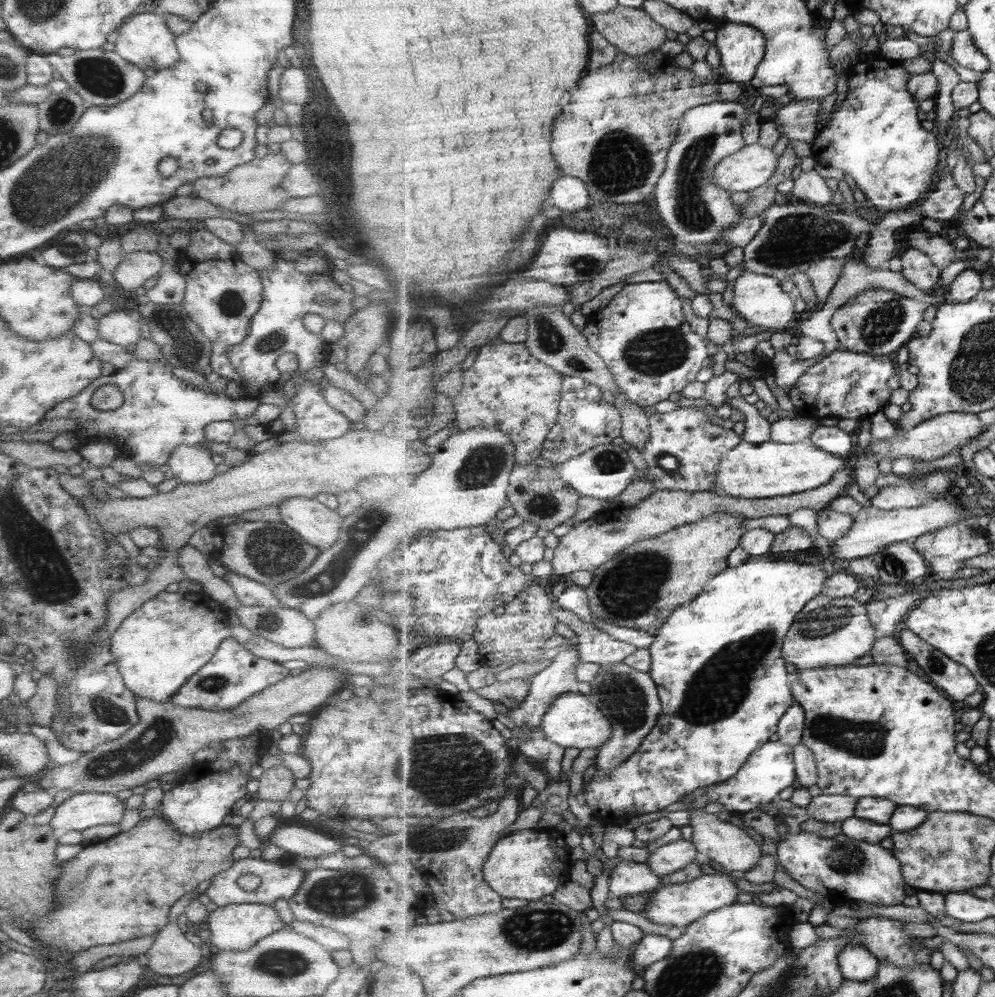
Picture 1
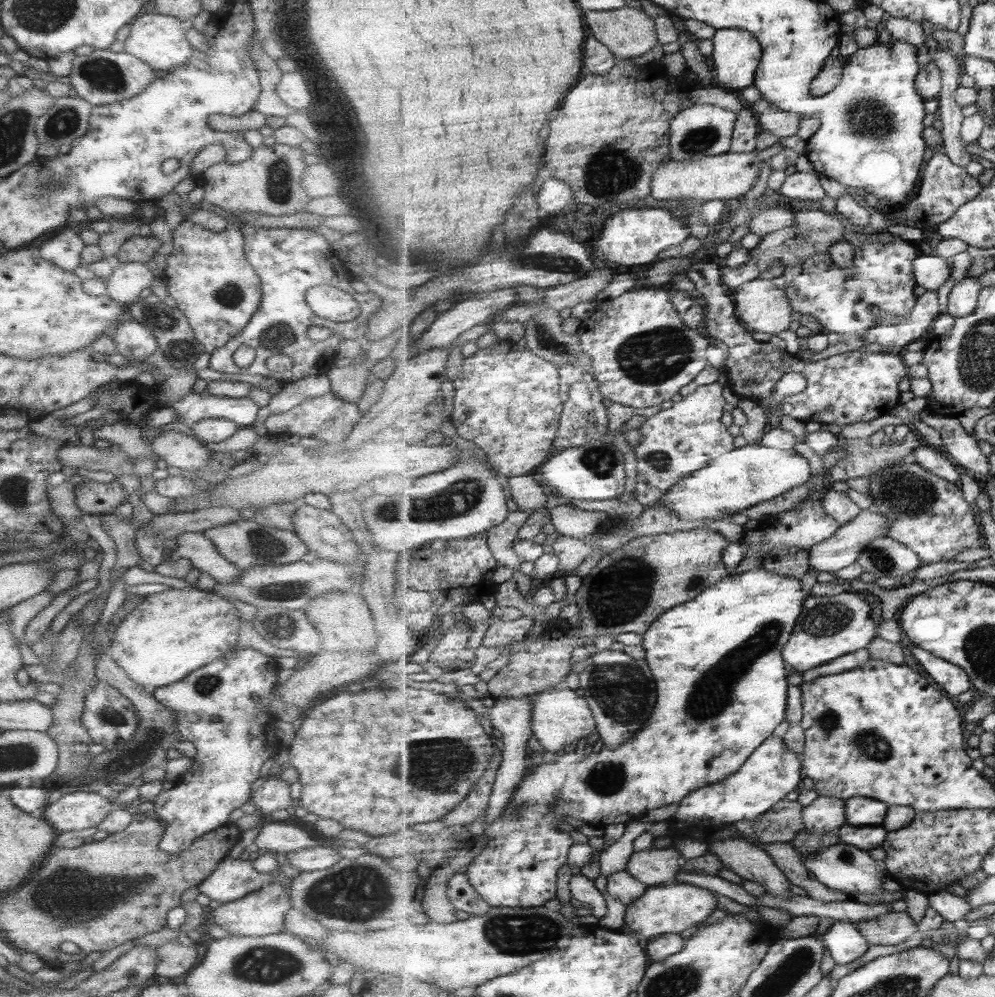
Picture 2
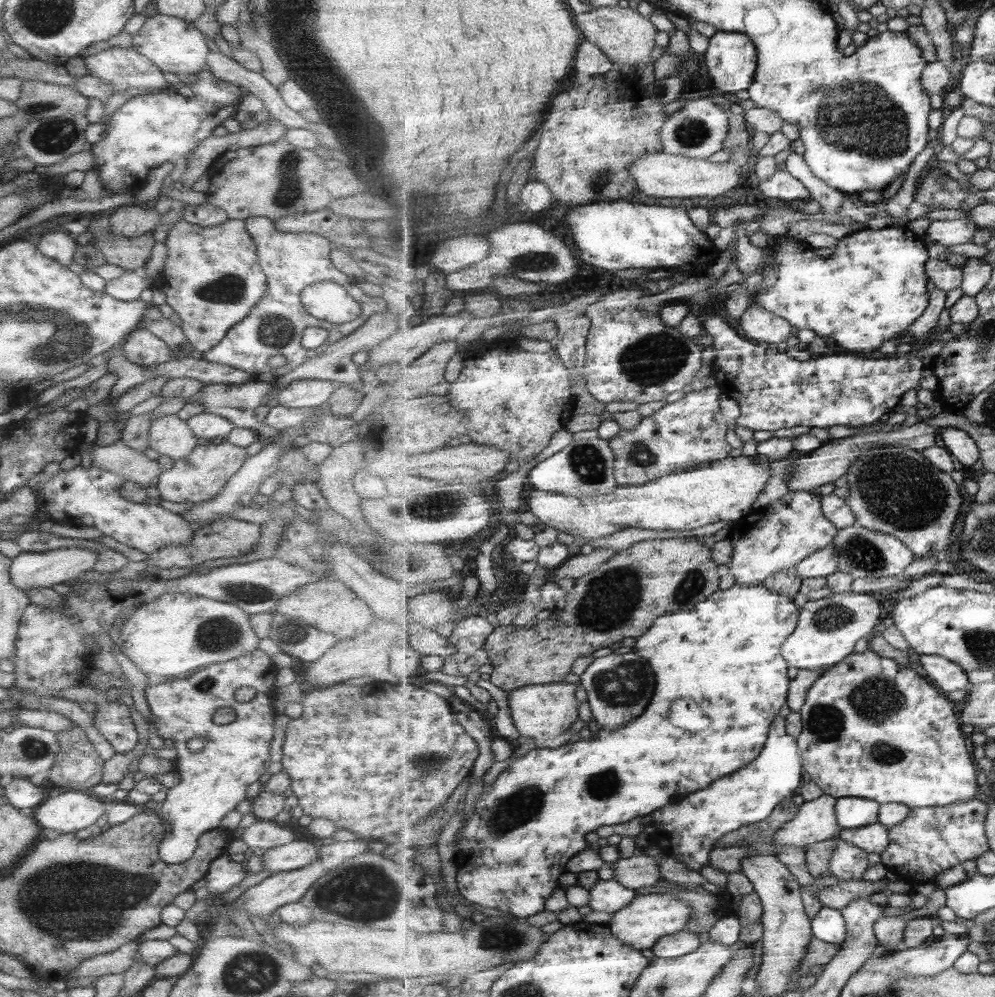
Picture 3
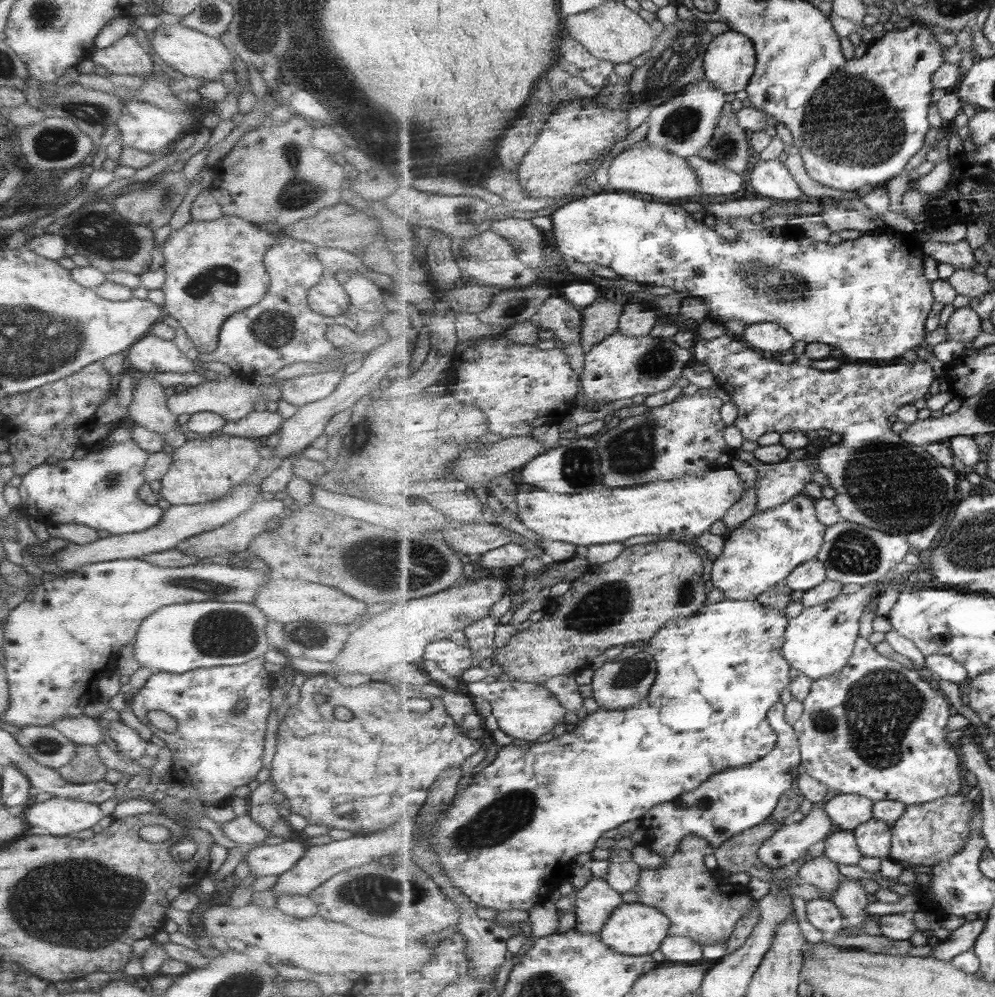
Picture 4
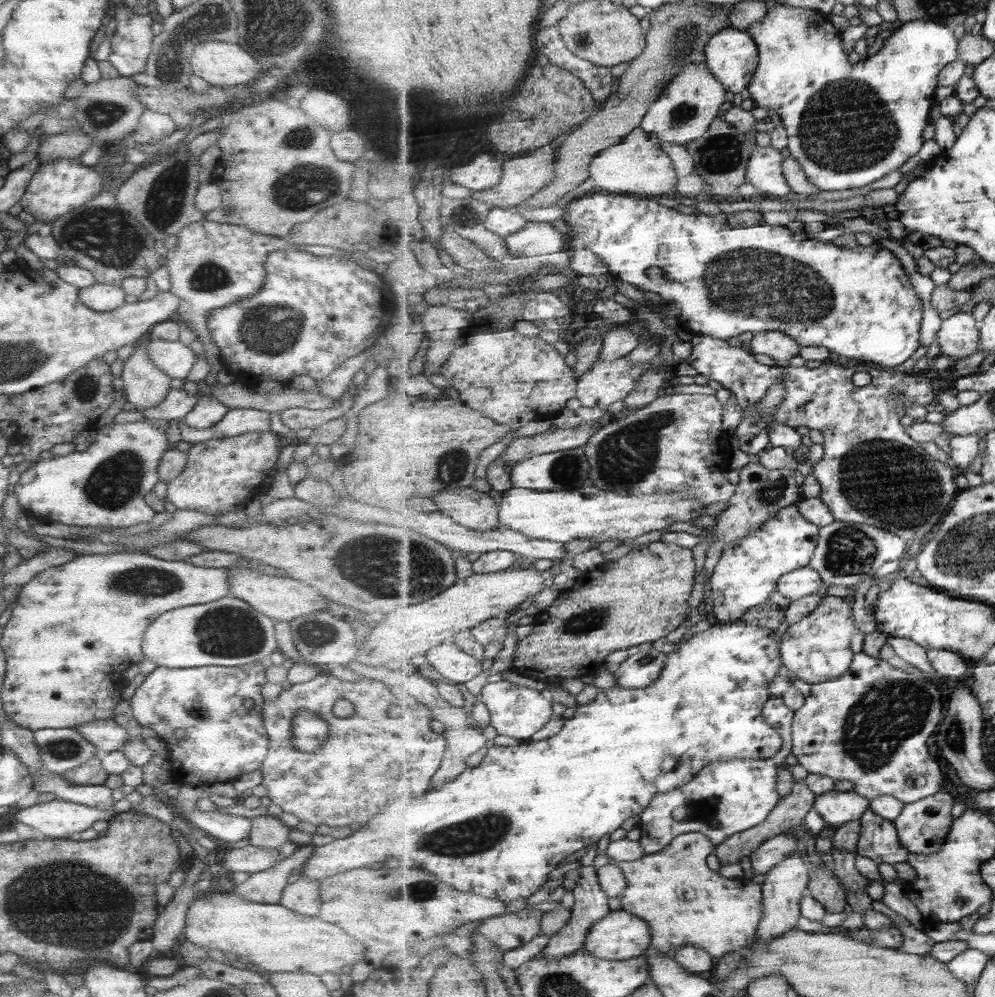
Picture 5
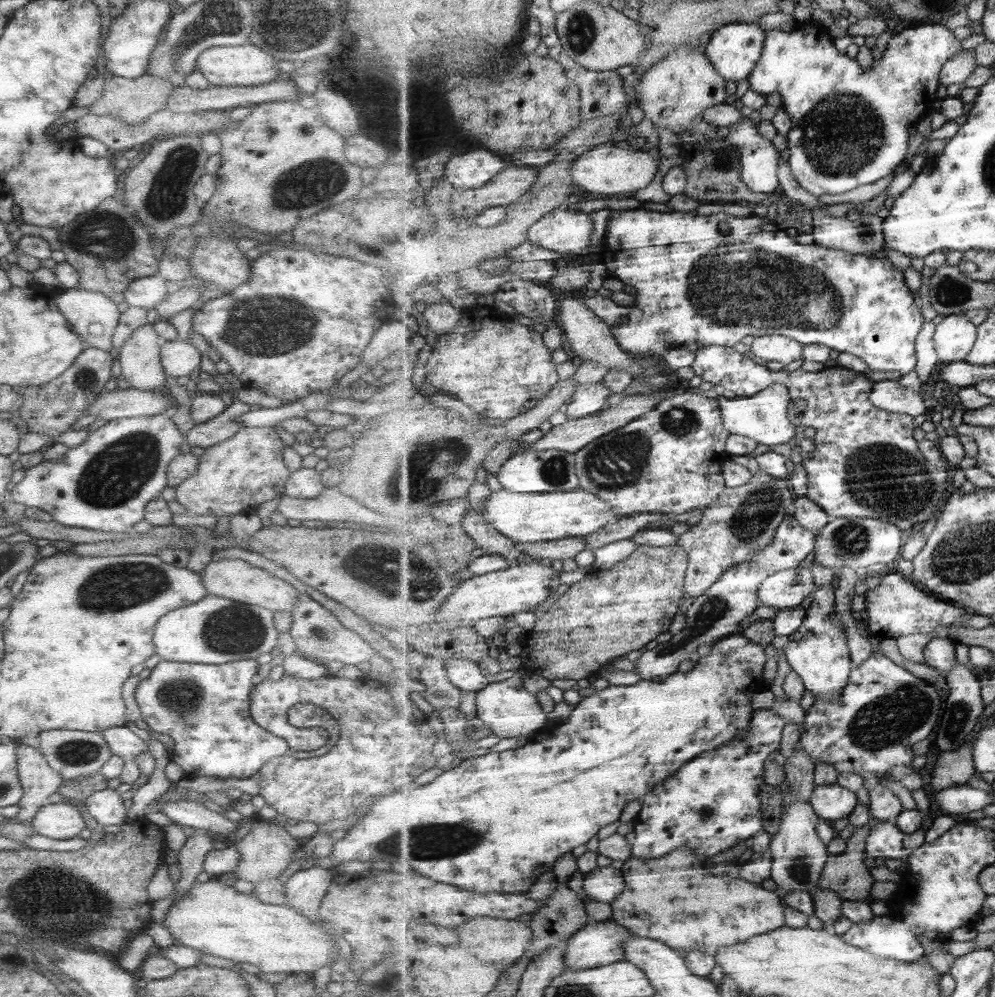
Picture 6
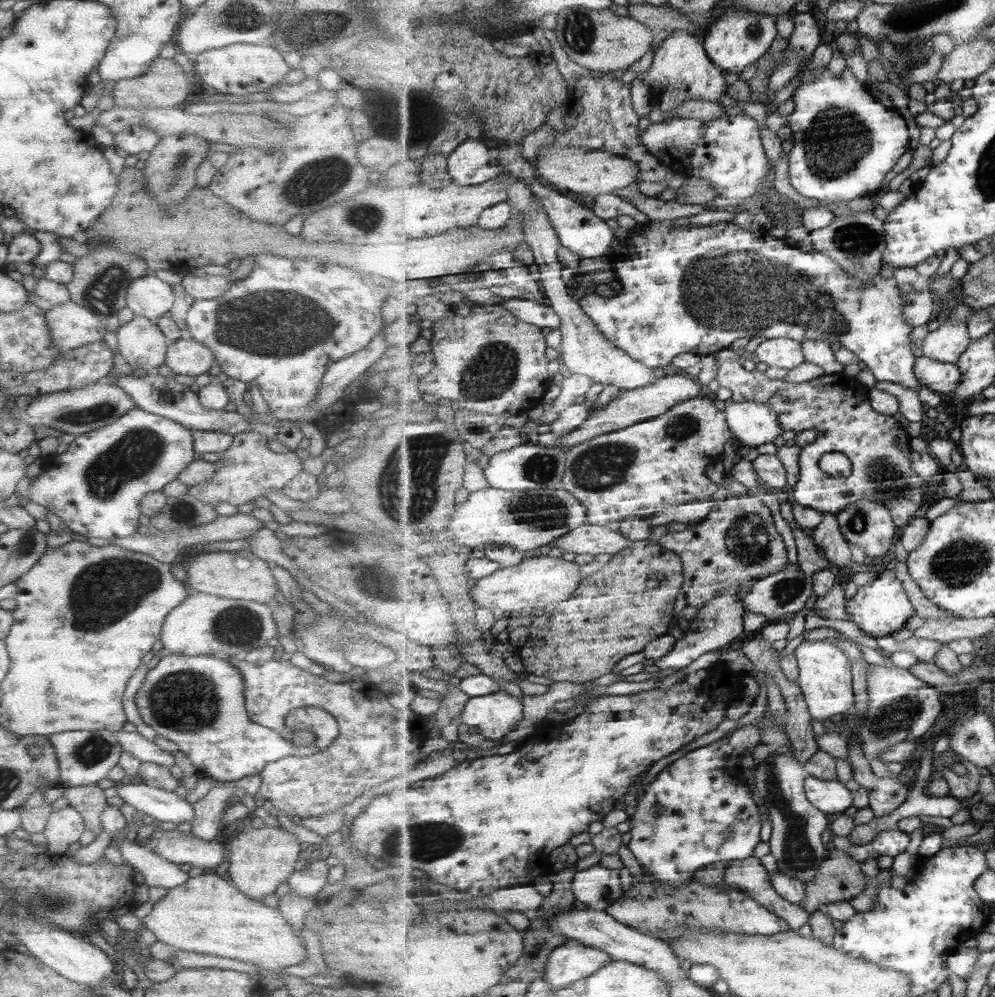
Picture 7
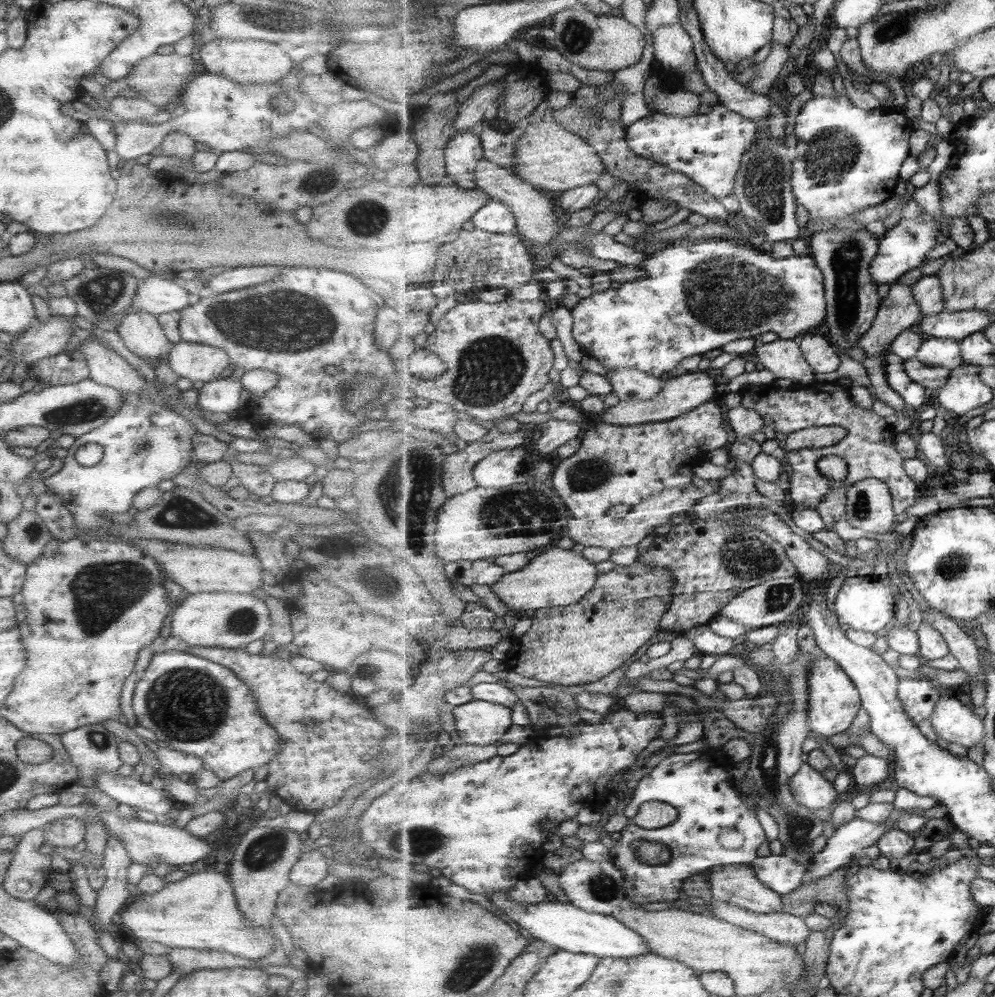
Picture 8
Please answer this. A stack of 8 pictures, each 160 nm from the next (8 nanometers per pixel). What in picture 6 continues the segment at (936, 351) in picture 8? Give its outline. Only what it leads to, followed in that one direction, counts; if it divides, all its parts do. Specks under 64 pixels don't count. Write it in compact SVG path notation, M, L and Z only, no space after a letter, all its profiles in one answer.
M945 316L937 326L935 348L941 363L965 361L978 340L978 326L967 316Z

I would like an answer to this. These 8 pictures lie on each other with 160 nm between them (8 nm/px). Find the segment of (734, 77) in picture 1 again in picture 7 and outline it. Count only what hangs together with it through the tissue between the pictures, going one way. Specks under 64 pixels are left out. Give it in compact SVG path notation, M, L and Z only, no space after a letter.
M730 6L722 12L719 18L708 28L703 39L704 47L712 61L720 66L723 71L743 72L749 64L770 52L772 44L777 40L777 24L775 17L764 12L749 12Z

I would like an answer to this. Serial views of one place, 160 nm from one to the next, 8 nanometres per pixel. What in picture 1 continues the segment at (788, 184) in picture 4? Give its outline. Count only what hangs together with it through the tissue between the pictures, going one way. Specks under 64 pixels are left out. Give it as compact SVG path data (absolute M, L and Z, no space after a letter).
M812 169L808 173L802 172L796 178L792 194L801 202L821 206L833 204L833 190L825 182L825 178Z

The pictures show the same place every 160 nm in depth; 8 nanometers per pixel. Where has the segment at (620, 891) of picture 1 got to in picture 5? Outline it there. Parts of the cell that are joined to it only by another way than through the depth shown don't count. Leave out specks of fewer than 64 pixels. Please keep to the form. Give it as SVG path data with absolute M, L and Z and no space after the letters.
M593 865L581 866L580 869L581 880L579 880L576 888L572 891L574 894L574 906L572 908L571 920L557 934L550 937L542 951L550 961L558 961L560 958L565 958L583 947L592 926L596 925L597 922L612 911L611 906L609 906L609 896L601 888L598 869L593 868Z

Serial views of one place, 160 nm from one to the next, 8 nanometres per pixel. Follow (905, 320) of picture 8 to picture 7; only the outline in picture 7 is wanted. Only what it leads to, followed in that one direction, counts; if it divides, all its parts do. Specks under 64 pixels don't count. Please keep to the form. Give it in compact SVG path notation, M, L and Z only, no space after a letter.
M916 267L895 270L894 276L904 302L907 322L919 327L939 318L933 302L929 277L922 276Z

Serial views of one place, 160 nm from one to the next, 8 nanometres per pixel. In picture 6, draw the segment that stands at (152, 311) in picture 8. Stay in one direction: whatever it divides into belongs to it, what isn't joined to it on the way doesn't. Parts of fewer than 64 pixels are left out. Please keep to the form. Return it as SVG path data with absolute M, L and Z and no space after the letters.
M157 274L137 278L126 288L122 302L127 308L142 308L149 314L157 304L161 304L167 296L168 288L164 280Z

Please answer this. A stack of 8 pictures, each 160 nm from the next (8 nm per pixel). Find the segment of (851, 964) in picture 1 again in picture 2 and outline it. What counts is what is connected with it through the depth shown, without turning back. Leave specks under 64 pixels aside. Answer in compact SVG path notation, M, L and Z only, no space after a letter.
M833 919L831 927L821 936L836 964L851 964L865 956L871 948L856 923L847 920Z

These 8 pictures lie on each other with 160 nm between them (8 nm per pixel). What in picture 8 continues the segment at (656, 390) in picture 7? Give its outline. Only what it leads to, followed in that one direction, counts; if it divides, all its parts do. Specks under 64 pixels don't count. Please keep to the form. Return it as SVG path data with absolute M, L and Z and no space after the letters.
M703 371L688 372L671 377L664 381L663 390L653 398L643 400L637 397L619 401L615 406L606 408L606 412L599 416L599 423L609 423L617 426L636 426L642 423L667 422L670 419L688 414L690 410L704 405L713 398L717 390L717 380Z

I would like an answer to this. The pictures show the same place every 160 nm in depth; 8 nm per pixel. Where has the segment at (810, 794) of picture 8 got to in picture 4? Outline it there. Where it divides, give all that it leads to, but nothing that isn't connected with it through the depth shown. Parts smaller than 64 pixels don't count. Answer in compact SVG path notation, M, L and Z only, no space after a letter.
M838 794L825 805L836 829L855 830L874 818L874 805L869 798L857 794Z

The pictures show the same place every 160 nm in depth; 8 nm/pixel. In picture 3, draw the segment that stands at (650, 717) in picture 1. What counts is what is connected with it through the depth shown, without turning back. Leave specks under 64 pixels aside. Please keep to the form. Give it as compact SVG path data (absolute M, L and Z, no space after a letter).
M613 650L610 655L598 657L580 675L580 684L587 694L593 719L607 730L618 730L637 720L651 704L656 691L656 674L649 661L636 650Z

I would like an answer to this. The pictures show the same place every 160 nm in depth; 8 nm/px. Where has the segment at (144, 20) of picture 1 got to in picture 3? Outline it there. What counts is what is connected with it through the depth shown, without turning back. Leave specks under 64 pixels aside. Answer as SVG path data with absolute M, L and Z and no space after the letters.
M165 15L147 17L135 34L131 35L131 46L137 54L144 56L153 66L163 72L175 75L195 74L206 68L207 46L202 32L193 23Z

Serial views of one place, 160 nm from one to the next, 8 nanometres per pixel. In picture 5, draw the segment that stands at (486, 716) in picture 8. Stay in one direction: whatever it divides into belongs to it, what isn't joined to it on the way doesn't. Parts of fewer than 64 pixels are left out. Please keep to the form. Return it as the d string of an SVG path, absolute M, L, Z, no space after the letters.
M505 679L487 683L482 688L478 700L488 706L491 713L490 724L497 730L497 733L515 739L529 740L535 732L539 732L545 726L546 722L549 724L551 718L557 717L553 712L553 700L546 692L520 686Z

